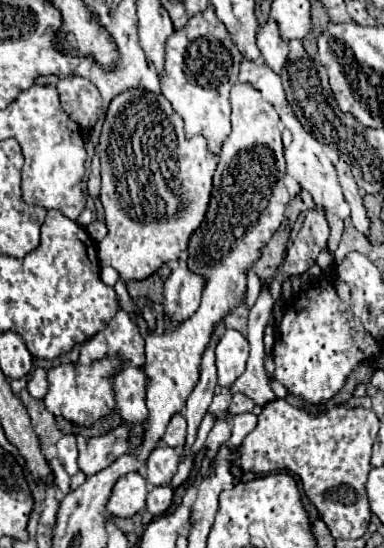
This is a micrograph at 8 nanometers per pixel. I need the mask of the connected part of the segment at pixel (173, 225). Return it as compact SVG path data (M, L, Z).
M131 88L131 90L125 90L121 92L119 96L115 96L109 104L109 110L107 110L107 118L105 118L105 124L103 124L103 130L101 130L101 138L99 138L99 156L101 156L101 204L105 208L105 224L107 224L107 236L99 242L99 260L101 260L101 266L113 266L121 280L145 280L147 276L151 276L153 272L159 270L159 266L167 264L169 260L177 260L179 252L181 252L181 244L183 244L183 250L187 248L189 244L189 238L195 234L195 230L201 226L205 214L207 214L207 208L209 208L209 200L211 200L211 190L213 190L213 172L217 168L217 154L213 154L207 146L207 140L203 136L193 136L193 138L187 138L185 132L183 132L183 118L173 110L171 102L163 96L163 94L155 94L155 92L145 92L141 88Z

